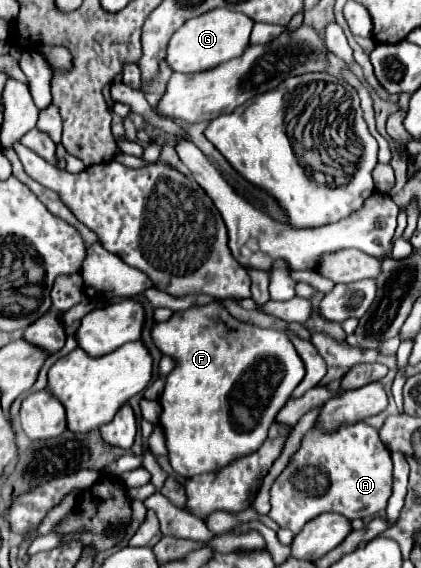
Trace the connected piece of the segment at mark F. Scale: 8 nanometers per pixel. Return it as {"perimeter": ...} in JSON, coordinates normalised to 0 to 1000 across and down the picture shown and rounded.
{"perimeter":[[[527,528],[413,549],[404,563],[366,567],[356,588],[385,623],[418,630],[418,648],[394,662],[394,680],[375,708],[385,715],[380,750],[394,764],[399,806],[413,831],[432,842],[518,827],[613,792],[656,729],[722,665],[722,637],[675,585],[608,577],[551,560]]]}

